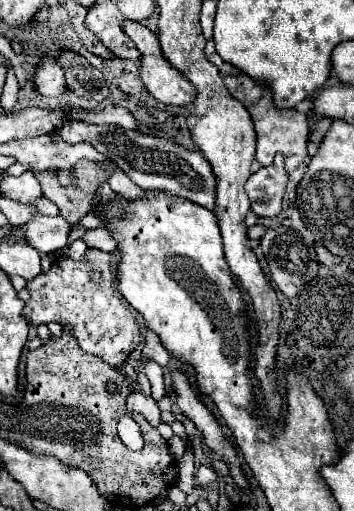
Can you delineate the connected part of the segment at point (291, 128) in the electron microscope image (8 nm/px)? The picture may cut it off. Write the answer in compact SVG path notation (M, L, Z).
M239 73L237 77L223 77L223 83L225 83L231 97L235 97L237 101L243 101L245 109L249 111L249 115L253 119L255 133L257 133L257 155L255 155L255 159L259 161L259 165L263 165L263 167L271 165L273 157L277 153L281 153L285 157L285 169L287 171L297 169L307 159L307 135L309 135L307 117L303 113L297 113L295 109L277 109L273 105L271 91L265 85L255 83L245 73Z

